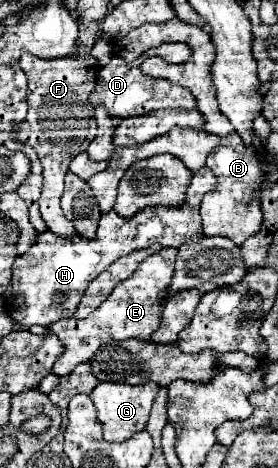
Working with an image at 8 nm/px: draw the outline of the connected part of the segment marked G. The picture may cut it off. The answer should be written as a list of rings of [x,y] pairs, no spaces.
[[[149,381],[143,385],[125,385],[125,383],[99,383],[91,391],[91,401],[95,403],[97,409],[97,419],[103,423],[103,435],[105,441],[109,443],[121,443],[127,441],[131,435],[139,433],[145,429],[149,411],[153,407],[153,401],[157,397],[159,385]]]

